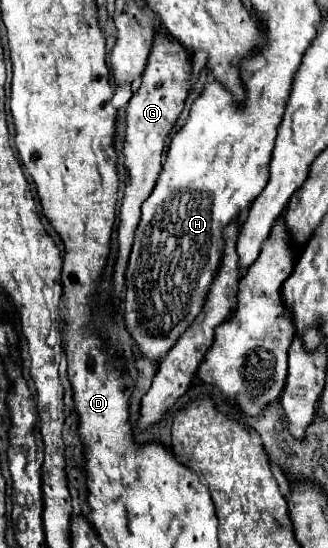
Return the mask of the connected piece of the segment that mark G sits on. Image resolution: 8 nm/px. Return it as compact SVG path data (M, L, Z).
M157 25L155 43L153 43L153 49L147 59L147 67L141 77L141 87L135 91L127 107L127 137L125 137L123 153L125 153L125 167L129 173L129 183L125 187L125 197L121 203L119 257L117 257L115 275L113 275L115 303L121 301L123 273L127 267L129 253L131 253L133 235L135 235L135 229L141 217L141 203L149 197L161 173L161 157L163 157L165 139L169 137L171 129L175 127L185 107L185 99L189 95L189 79L191 79L191 53L177 39L169 37L163 25Z

